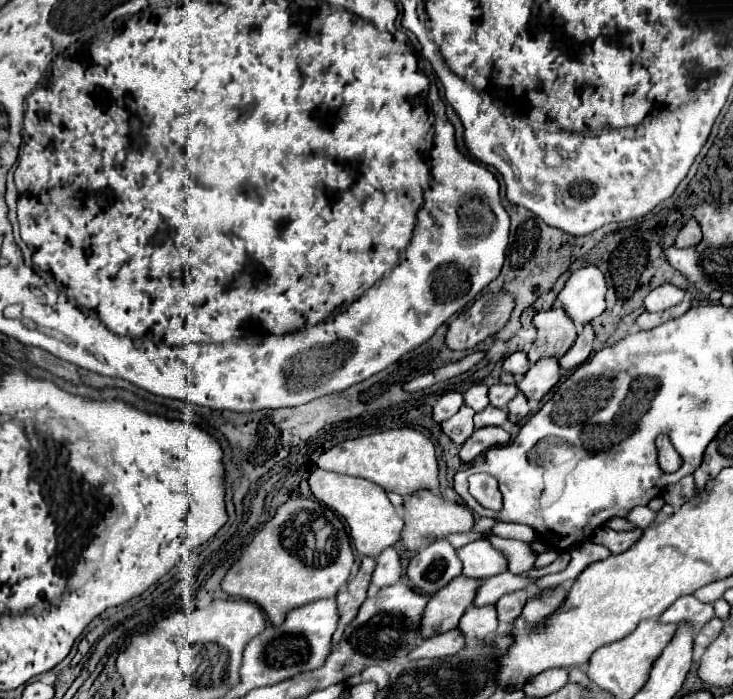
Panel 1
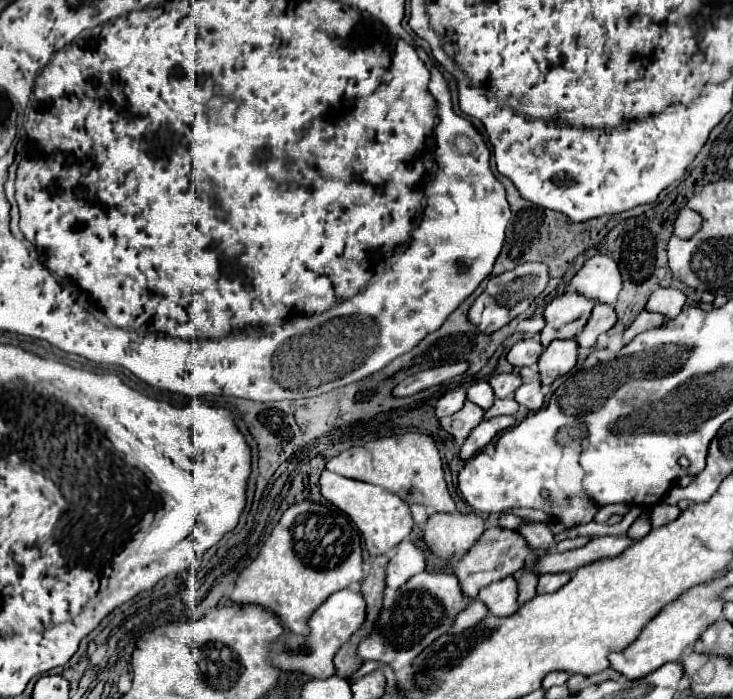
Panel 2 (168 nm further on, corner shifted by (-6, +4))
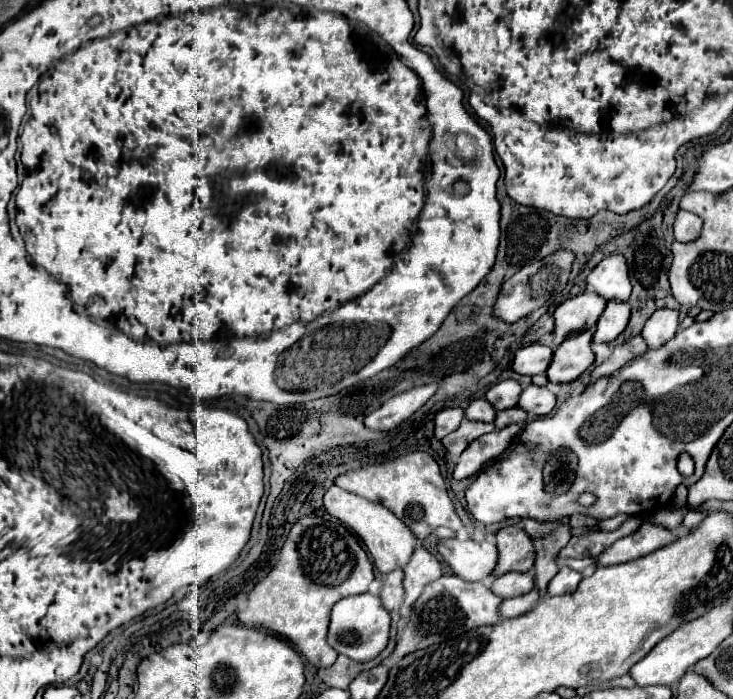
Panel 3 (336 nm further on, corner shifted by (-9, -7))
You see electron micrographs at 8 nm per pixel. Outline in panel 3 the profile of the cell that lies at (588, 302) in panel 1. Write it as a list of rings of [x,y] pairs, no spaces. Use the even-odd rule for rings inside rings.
[[[621,255],[605,257],[589,275],[587,287],[607,301],[627,301],[631,295],[629,269]]]

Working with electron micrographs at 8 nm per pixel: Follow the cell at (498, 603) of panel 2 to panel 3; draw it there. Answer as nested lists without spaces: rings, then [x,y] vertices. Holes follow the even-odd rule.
[[[507,573],[501,577],[495,577],[491,581],[491,591],[501,595],[501,599],[511,599],[511,597],[521,597],[533,589],[533,573]]]

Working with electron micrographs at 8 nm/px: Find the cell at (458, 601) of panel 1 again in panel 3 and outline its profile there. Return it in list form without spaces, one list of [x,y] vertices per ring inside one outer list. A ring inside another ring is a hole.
[[[519,525],[503,527],[497,535],[497,567],[493,569],[493,577],[509,573],[509,571],[529,571],[535,563],[535,551],[533,541],[525,535],[525,531]]]

